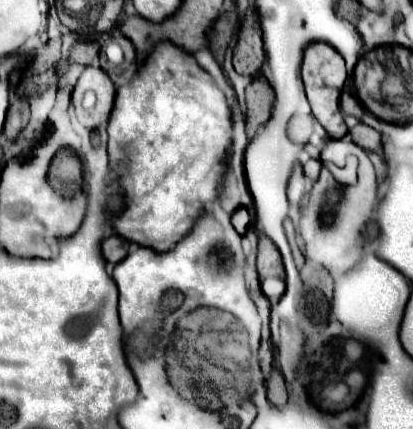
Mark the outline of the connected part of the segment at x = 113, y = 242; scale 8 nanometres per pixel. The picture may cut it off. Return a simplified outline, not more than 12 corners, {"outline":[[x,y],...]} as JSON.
{"outline":[[118,235],[102,239],[102,257],[116,265],[128,253],[128,241]]}

